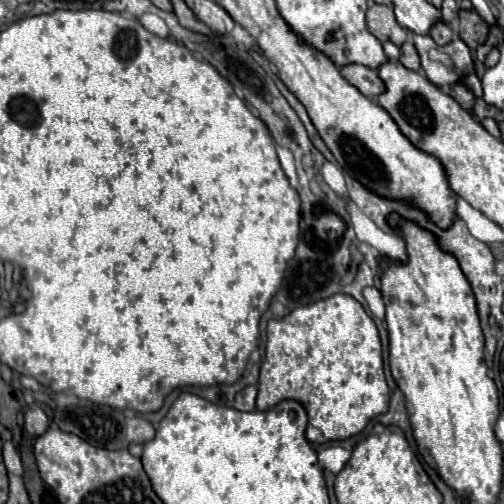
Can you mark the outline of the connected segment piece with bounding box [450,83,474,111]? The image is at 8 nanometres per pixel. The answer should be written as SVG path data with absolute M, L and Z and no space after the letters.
M456 83L454 87L452 87L452 91L450 91L450 95L464 107L464 109L472 109L472 103L474 103L474 95L472 95L472 91L468 89L468 87L464 87L464 85L460 85L460 83Z

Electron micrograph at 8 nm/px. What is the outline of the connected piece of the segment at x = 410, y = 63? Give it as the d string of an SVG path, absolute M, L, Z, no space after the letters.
M408 39L402 47L400 47L400 63L412 71L420 69L420 57L416 53L416 47L412 43L412 39Z

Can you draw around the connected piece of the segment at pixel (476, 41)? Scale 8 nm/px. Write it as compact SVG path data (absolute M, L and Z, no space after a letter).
M458 11L460 15L460 37L466 45L470 47L478 47L482 43L486 43L488 39L488 25L480 19L480 15L476 11Z

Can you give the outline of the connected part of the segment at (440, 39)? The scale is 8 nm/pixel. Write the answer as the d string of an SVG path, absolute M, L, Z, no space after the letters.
M440 23L440 25L434 25L432 31L430 31L430 37L438 43L438 45L448 45L452 41L452 31L448 25Z

